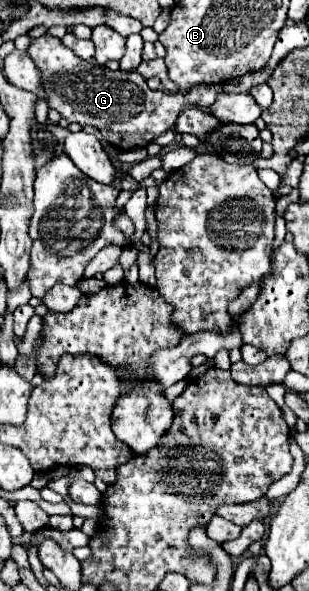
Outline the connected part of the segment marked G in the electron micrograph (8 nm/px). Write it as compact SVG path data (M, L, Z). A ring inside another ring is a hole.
M43 35L33 39L27 53L43 73L43 89L49 97L49 107L57 109L65 119L69 119L69 111L73 109L73 119L77 123L95 125L115 149L145 147L175 125L177 113L185 105L199 105L207 111L221 93L249 93L253 85L265 83L273 73L273 65L267 65L259 73L247 73L225 85L199 85L186 93L167 93L161 89L151 91L145 77L137 71L111 71L105 65L83 61L55 37Z

